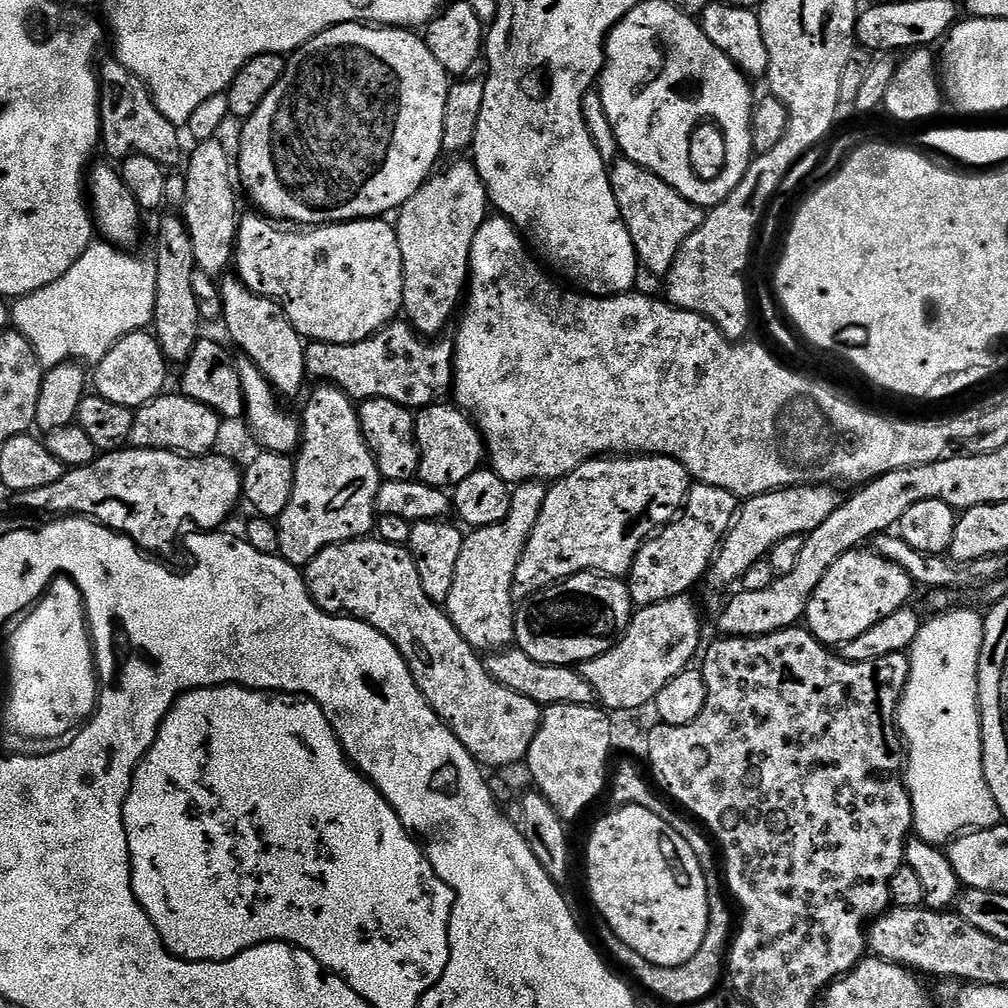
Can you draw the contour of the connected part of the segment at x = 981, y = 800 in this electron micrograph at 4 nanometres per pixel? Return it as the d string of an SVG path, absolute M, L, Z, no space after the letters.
M958 608L933 615L928 618L932 620L925 619L921 623L918 638L912 643L910 649L910 678L907 686L904 687L904 696L900 699L900 711L898 713L898 727L906 745L906 783L908 793L912 799L912 826L919 839L924 840L927 844L937 846L947 845L955 840L957 836L966 832L981 828L994 828L1002 820L998 802L994 802L994 794L990 794L990 786L986 782L984 755L982 754L982 734L980 733L978 666L980 665L980 651L982 650L982 638L984 637L984 616L981 613L971 612L968 608Z

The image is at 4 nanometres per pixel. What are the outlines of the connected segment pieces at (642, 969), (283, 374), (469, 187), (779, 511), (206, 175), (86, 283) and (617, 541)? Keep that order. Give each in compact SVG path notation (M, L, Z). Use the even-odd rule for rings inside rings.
M624 764L617 772L615 769L610 780L610 792L611 788L612 796L617 800L615 802L617 805L637 804L654 814L658 814L658 818L662 818L662 822L666 822L671 828L678 830L678 834L682 834L682 838L686 838L686 842L690 842L690 850L694 850L708 883L710 922L706 930L706 938L702 938L702 946L698 946L698 954L694 954L694 958L690 958L690 962L686 962L682 966L674 966L673 968L654 966L654 962L646 962L646 958L642 958L642 954L638 954L638 950L630 950L630 946L626 946L626 942L622 942L614 935L607 937L608 948L658 999L665 1000L668 1004L696 1004L699 1000L706 999L719 986L720 979L725 979L726 957L730 951L730 941L734 936L733 905L730 903L730 896L726 891L726 880L722 875L722 864L718 859L717 849L714 847L713 841L687 815L677 811L667 799L664 801L656 797L655 790L644 781L643 774L634 765ZM711 843L714 849L712 849Z
M232 274L223 277L219 290L224 300L222 324L228 327L233 342L244 351L241 353L253 360L281 397L298 395L304 388L304 380L306 381L306 341L300 331L288 321L284 309L269 296L252 292Z
M468 158L453 160L456 161L449 168L441 167L435 174L429 176L428 181L399 208L398 215L395 217L397 220L394 220L398 246L402 250L404 275L402 312L407 323L425 338L439 337L443 333L440 331L451 322L456 307L459 304L461 307L462 297L465 295L466 285L470 279L468 267L474 234L478 234L482 222L490 215L488 188L484 184L484 179L478 174L476 165Z
M796 484L793 488L779 488L766 494L747 497L739 505L732 529L724 535L720 551L716 553L710 569L710 581L716 588L743 581L746 570L765 559L772 547L782 538L807 536L818 530L842 502L842 496L835 492L832 484Z
M220 138L199 141L188 160L188 170L183 173L186 202L182 219L190 230L190 242L194 242L197 269L213 278L223 277L233 267L236 235L240 229L240 216L236 212L238 184L234 179L234 160L228 157L228 148L222 141Z
M93 242L58 282L19 297L11 305L12 328L30 342L41 368L47 370L69 362L95 366L123 336L151 325L156 265L130 255L134 254L115 244Z
M609 454L587 460L578 470L566 474L549 487L538 526L526 542L526 550L514 574L512 594L523 602L551 584L559 584L579 572L598 572L601 576L627 577L634 566L636 555L645 540L665 524L671 524L680 515L688 499L690 477L686 466L669 456L642 456L639 454Z

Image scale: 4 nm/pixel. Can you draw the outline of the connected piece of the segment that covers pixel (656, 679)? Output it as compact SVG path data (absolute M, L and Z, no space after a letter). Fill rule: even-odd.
M691 595L675 596L666 602L654 602L650 606L640 608L628 623L628 629L617 640L614 647L606 650L598 658L590 658L587 662L579 665L578 670L590 682L590 686L605 709L611 711L633 710L634 707L642 707L653 703L657 694L678 674L689 671L692 659L701 651L700 648L700 608L692 601Z

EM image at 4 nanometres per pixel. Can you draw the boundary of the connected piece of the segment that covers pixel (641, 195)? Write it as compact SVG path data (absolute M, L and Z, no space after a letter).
M617 159L611 165L608 177L622 218L630 230L640 268L661 278L667 277L678 250L682 250L682 242L702 226L705 209L682 198L674 186L662 182L658 174L647 172L632 160Z

